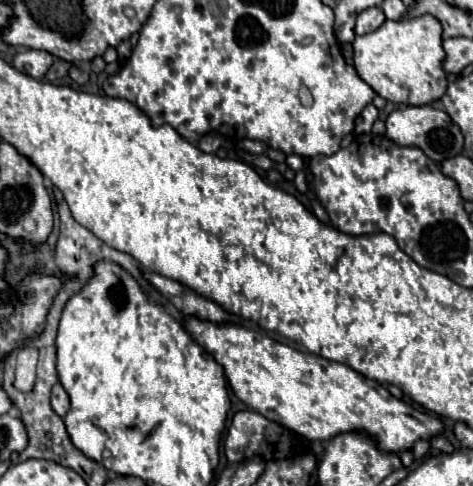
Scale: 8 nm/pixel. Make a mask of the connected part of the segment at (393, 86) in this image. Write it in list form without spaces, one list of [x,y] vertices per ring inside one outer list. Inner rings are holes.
[[[433,16],[403,18],[399,22],[385,20],[379,30],[355,36],[355,70],[375,90],[395,104],[423,106],[439,100],[447,88],[447,76],[441,70],[445,52],[441,48],[441,24]]]

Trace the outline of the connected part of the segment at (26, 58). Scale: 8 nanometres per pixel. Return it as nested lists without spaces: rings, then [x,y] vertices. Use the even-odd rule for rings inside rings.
[[[25,50],[13,58],[13,68],[41,80],[47,68],[53,64],[53,56],[43,50]]]

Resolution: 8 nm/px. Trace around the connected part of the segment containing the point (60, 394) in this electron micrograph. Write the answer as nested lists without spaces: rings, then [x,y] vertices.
[[[59,382],[53,386],[53,392],[51,392],[51,406],[53,406],[53,410],[55,410],[61,418],[67,414],[67,408],[69,408],[69,396],[67,396],[65,388],[63,388]]]

